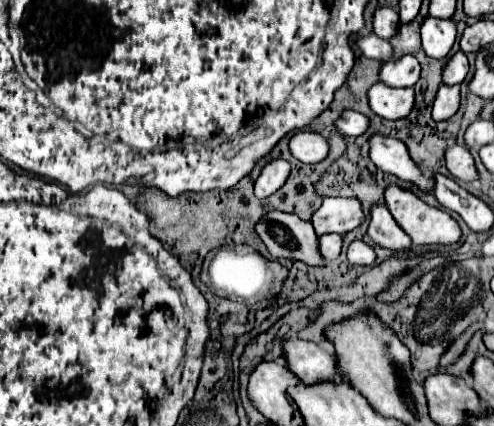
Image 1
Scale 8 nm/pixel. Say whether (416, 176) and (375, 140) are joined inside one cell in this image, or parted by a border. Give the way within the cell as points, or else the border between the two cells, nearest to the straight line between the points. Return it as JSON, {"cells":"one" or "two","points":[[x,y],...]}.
{"cells":"one","points":[[396,161]]}

